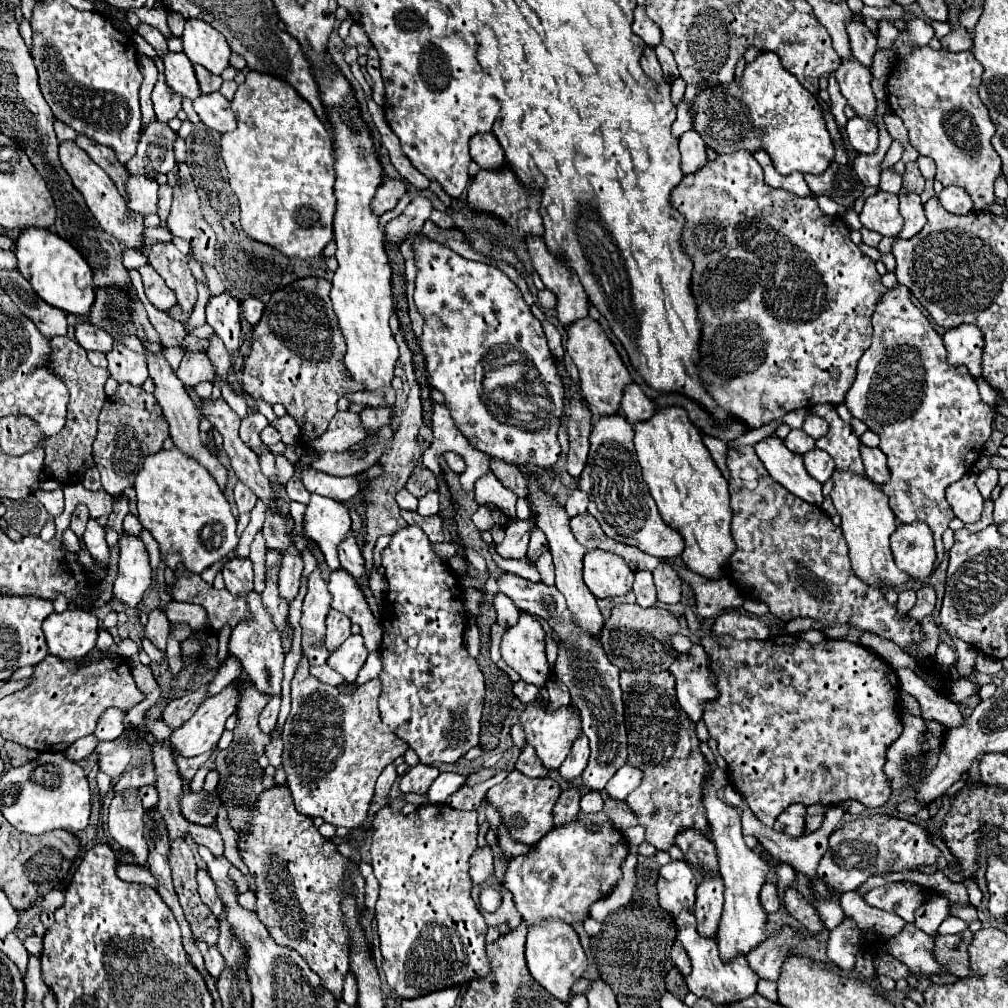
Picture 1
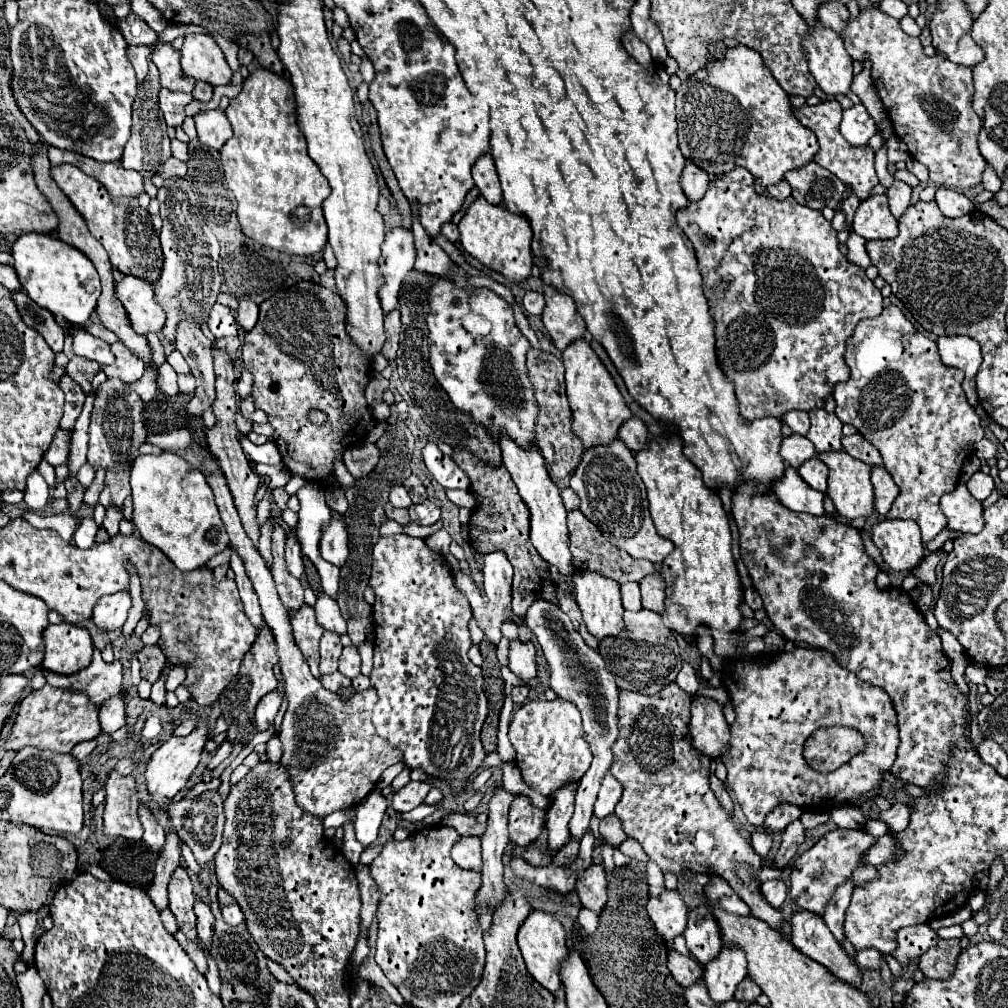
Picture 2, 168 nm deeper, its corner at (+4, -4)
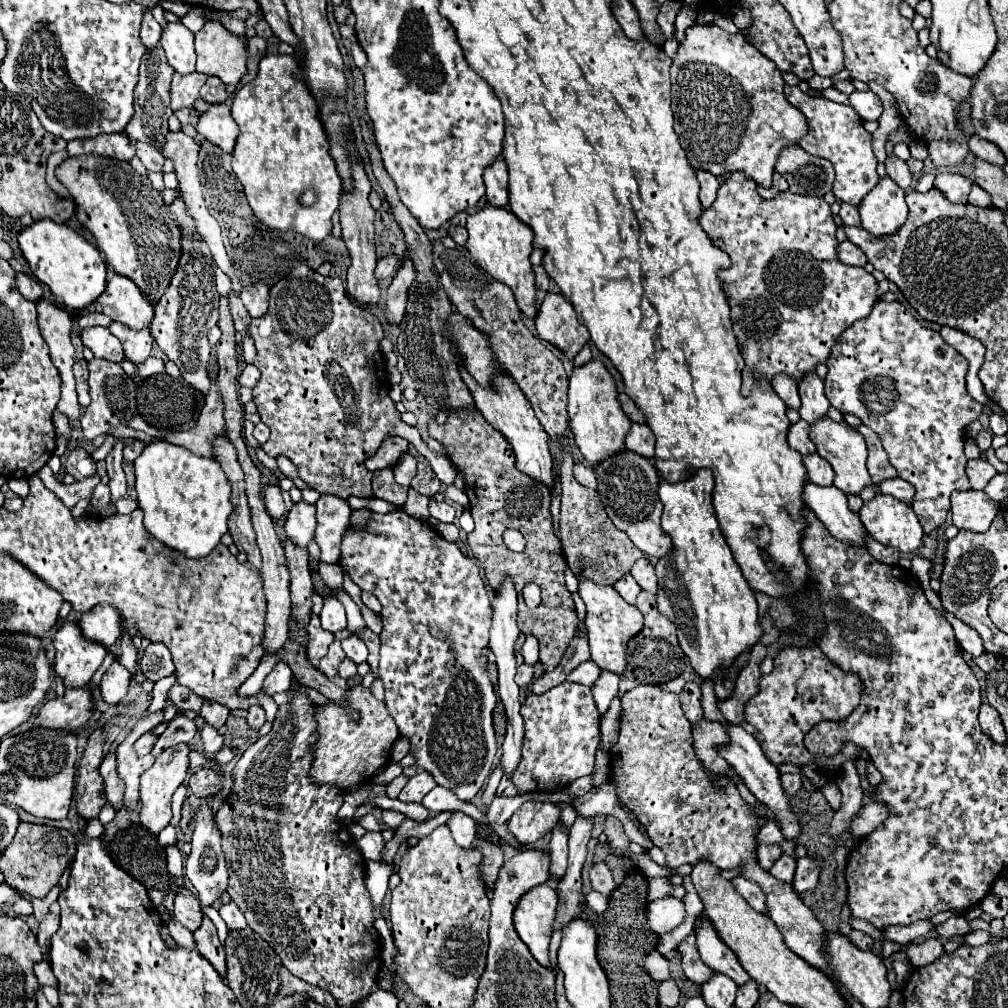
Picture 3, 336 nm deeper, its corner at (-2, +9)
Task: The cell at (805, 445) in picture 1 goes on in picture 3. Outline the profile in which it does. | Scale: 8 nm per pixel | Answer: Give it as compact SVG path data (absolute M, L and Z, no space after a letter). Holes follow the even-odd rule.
M800 419L798 423L790 425L790 431L788 431L788 445L792 449L800 451L802 455L816 453L816 447L814 447L814 443L808 437L808 429L810 429L810 425L804 419Z

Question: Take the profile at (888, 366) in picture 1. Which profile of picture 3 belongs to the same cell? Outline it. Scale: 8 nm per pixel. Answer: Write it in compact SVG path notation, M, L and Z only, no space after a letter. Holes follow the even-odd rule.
M880 299L868 317L854 321L838 337L826 365L828 375L824 379L824 391L830 405L834 405L842 415L856 415L882 439L882 447L888 453L890 465L898 471L898 477L912 483L916 489L912 509L918 515L924 533L930 534L938 529L950 511L950 493L970 489L970 481L964 473L968 461L962 451L964 429L982 413L982 405L972 401L966 391L964 377L968 363L964 357L956 353L940 333L922 327L902 303L886 303Z

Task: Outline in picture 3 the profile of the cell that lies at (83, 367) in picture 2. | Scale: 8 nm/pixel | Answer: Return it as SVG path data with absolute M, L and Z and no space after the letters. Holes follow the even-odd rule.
M80 361L80 363L74 365L74 377L76 377L76 391L88 391L86 361Z

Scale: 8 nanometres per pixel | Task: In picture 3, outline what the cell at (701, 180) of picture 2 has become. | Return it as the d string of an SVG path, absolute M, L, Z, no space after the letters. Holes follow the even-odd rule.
M696 171L696 179L700 183L700 203L704 209L708 209L712 205L712 201L716 199L716 191L718 191L720 183L708 171Z

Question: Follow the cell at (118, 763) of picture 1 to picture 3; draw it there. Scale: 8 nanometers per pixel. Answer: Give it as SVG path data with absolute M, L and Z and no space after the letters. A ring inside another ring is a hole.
M148 731L148 733L144 733L144 735L136 741L134 751L136 751L138 755L148 755L148 753L152 751L152 747L154 747L156 741L158 741L158 735L154 735L152 731Z

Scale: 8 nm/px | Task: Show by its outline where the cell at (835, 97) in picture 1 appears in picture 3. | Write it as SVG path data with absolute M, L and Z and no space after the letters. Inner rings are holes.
M786 85L784 95L790 101L790 105L798 107L804 113L808 121L808 133L804 139L798 141L798 145L810 155L828 159L836 171L836 181L832 187L836 199L858 205L864 199L864 195L874 189L880 177L876 173L878 161L872 153L872 135L864 129L864 123L860 121L860 117L856 117L856 111L848 105L828 101L822 95L804 93L800 87Z

